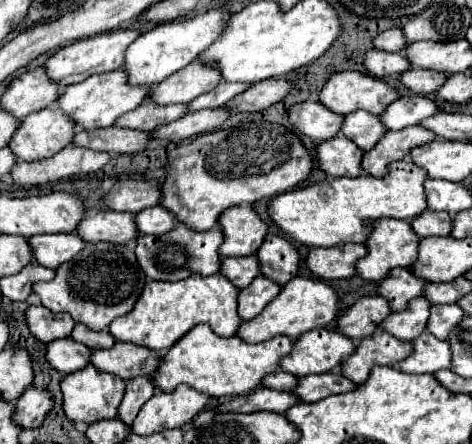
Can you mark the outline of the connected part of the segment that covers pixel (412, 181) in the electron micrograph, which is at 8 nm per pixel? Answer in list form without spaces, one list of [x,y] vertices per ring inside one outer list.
[[[402,159],[390,165],[390,173],[380,179],[372,175],[360,175],[356,179],[326,179],[324,183],[282,193],[270,201],[268,211],[274,223],[292,241],[302,245],[334,247],[344,243],[364,243],[372,231],[368,227],[370,223],[384,217],[412,221],[428,209],[424,193],[426,179],[428,173],[422,167]]]

